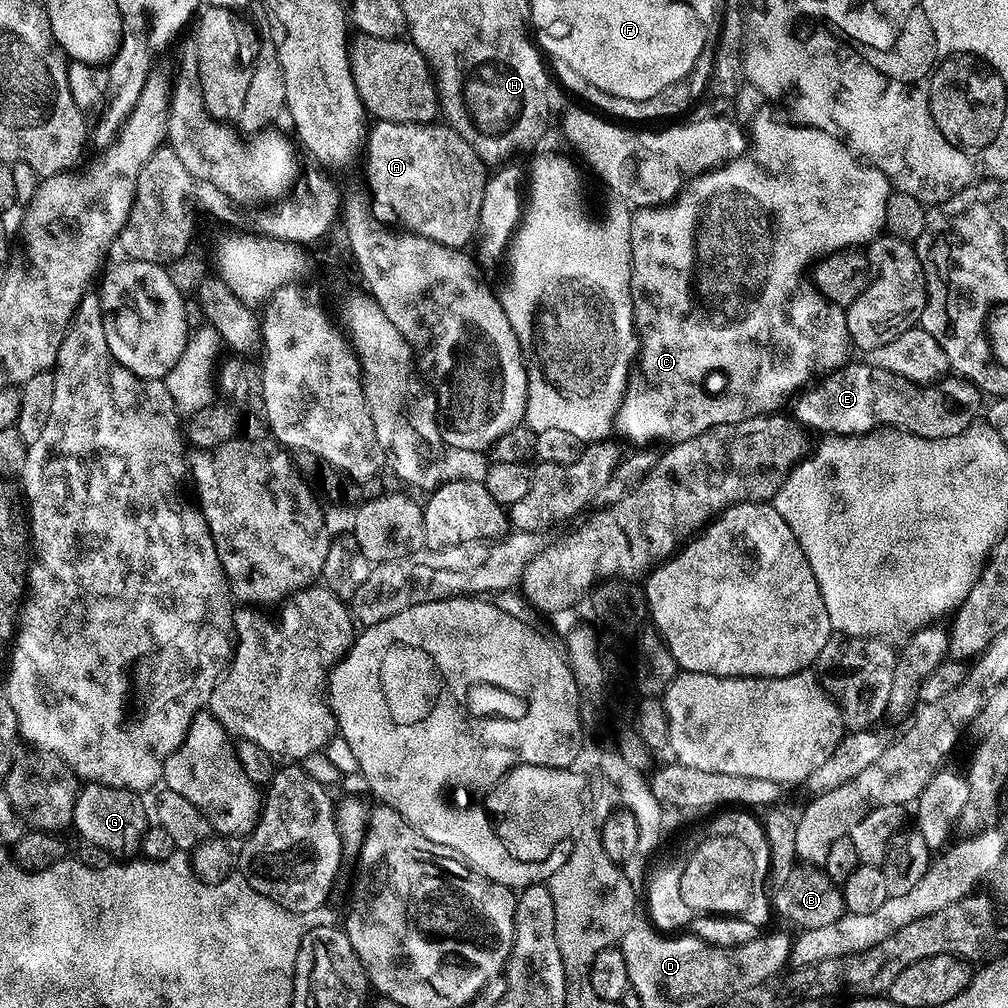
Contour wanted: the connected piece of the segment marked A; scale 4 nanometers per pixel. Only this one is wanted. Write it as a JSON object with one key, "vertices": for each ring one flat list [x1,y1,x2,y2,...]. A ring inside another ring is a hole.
{"vertices":[[381,120,373,125,365,139,363,160,375,200,392,210,405,231,451,248,467,247,476,234,488,177,480,157,472,158,475,150,468,150,468,154,429,154,424,148,422,124]]}

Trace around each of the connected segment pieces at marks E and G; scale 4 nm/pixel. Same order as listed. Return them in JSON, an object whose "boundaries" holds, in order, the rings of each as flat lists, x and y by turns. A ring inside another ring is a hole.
{"boundaries":[[[849,362,838,371,829,372,827,376,819,382,813,383,807,390,801,391,795,397,792,416,805,429,830,436,861,436,863,432,874,432,877,428,887,426,900,428,904,432,912,432,915,436,922,438,946,438,977,423,979,416,976,415,979,412,981,415,982,412,980,399,982,399,980,389,969,380,955,374,939,381,935,386,921,386,890,370,878,370,866,362,860,362,860,364]],[[85,783,76,793,71,827,85,844,100,846,113,858,132,858,141,851,145,838,144,812,140,809,137,793,129,788,111,788,101,784]]]}

